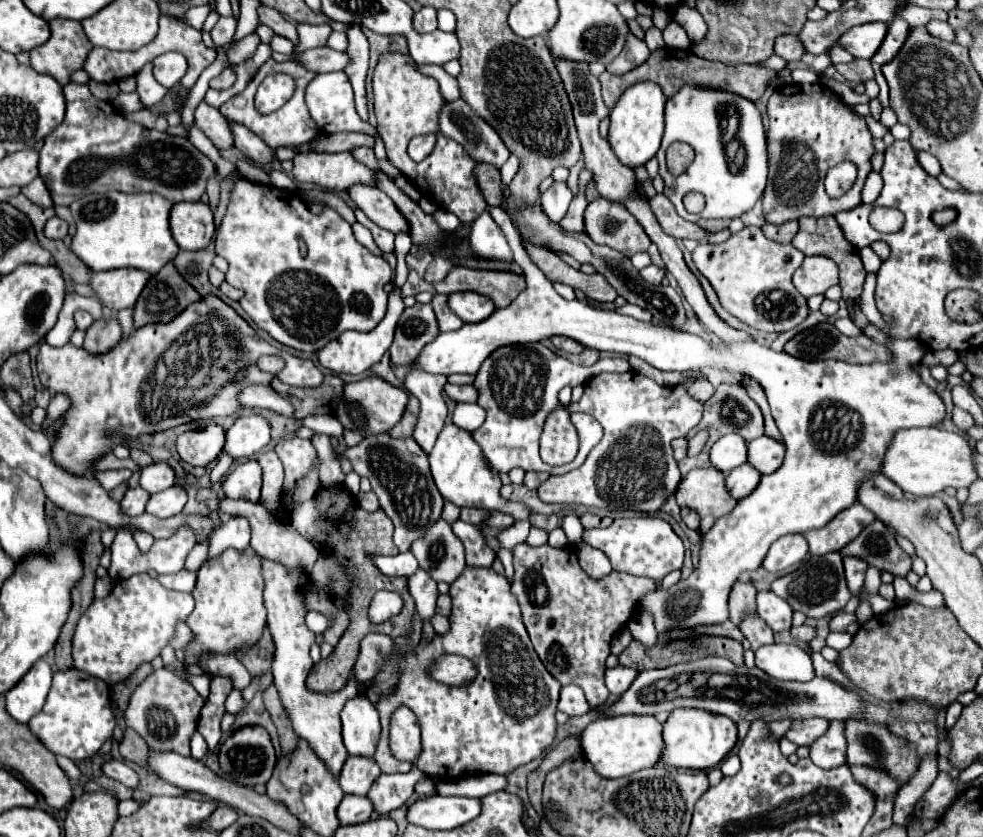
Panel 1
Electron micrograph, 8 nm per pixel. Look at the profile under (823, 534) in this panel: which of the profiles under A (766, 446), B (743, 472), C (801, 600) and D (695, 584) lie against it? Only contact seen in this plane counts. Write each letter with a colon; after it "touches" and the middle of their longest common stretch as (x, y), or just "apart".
A: apart
B: apart
C: touches (824, 554)
D: touches (831, 518)

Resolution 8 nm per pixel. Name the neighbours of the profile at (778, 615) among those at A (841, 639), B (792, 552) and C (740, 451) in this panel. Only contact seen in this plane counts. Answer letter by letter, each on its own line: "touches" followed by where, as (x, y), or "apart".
A: apart
B: apart
C: apart

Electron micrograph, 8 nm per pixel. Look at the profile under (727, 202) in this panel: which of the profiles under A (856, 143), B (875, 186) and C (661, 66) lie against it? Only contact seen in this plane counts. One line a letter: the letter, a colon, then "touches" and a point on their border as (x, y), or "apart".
A: touches (767, 164)
B: apart
C: touches (713, 89)

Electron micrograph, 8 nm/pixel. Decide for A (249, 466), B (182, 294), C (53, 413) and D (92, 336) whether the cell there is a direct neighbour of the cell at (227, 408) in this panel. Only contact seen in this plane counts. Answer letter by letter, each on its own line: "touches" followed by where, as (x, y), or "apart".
A: apart
B: touches (171, 318)
C: touches (68, 400)
D: touches (104, 351)

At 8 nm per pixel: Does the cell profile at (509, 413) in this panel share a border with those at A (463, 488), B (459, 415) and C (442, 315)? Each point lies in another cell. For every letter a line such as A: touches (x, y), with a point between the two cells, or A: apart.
A: touches (483, 454)
B: touches (485, 416)
C: apart

